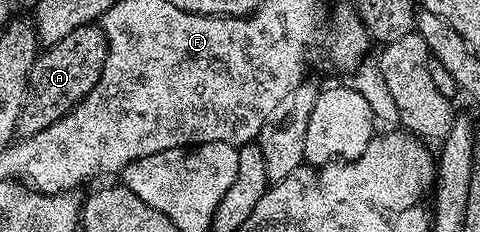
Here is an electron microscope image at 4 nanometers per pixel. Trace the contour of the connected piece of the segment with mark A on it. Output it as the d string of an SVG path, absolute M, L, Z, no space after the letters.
M98 25L72 29L68 37L64 37L56 45L45 48L35 59L30 70L24 105L18 118L17 134L27 139L64 118L98 84L104 60L106 60L106 34Z

